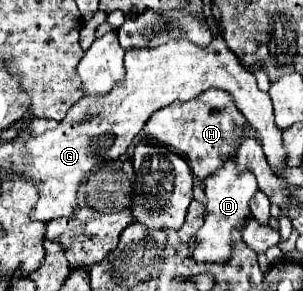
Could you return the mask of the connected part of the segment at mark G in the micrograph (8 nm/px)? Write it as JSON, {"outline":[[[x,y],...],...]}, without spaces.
{"outline":[[[181,33],[155,49],[129,49],[125,53],[123,87],[115,87],[105,97],[79,99],[55,129],[25,141],[27,161],[23,171],[17,171],[17,175],[33,181],[39,189],[39,201],[31,211],[31,219],[49,223],[51,219],[59,217],[73,217],[77,207],[77,191],[83,181],[105,165],[101,161],[117,161],[121,155],[125,155],[133,137],[139,135],[151,113],[171,105],[173,101],[189,101],[211,87],[231,93],[237,109],[259,131],[267,161],[275,167],[285,167],[287,153],[281,145],[281,131],[273,123],[269,93],[257,89],[255,75],[251,75],[239,63],[221,35],[217,35],[207,47],[199,47],[191,43],[185,33]]]}

